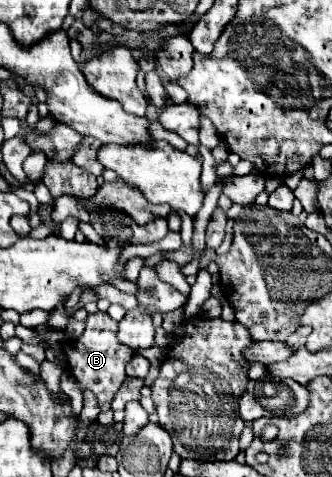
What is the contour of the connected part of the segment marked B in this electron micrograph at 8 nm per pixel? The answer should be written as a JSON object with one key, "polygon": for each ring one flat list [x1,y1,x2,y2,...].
{"polygon":[[96,312,86,318,86,330,78,340,68,340,64,344,64,354,70,364,70,372,76,378,80,390,92,390,98,398,98,406,102,412,110,410,110,402,120,388,120,384,126,380,124,366,130,362,134,352,126,348,124,344,118,344,116,338,118,322,114,322,106,312]]}

